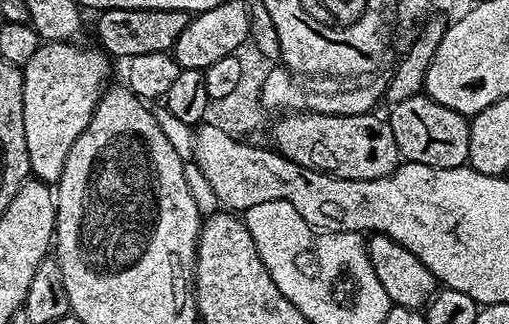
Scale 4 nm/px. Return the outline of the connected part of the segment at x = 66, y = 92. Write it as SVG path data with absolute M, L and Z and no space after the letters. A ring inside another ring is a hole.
M53 40L51 42L41 43L38 50L34 50L34 58L30 58L30 62L22 65L24 74L24 125L26 126L26 154L30 158L30 166L32 167L31 175L37 180L45 182L55 182L59 180L62 174L62 166L66 162L66 154L70 154L70 146L74 146L74 142L84 131L90 122L90 118L94 114L94 110L98 106L100 97L104 95L106 89L109 87L108 81L108 63L109 57L105 55L99 47L83 48L80 42L69 42L67 40Z

